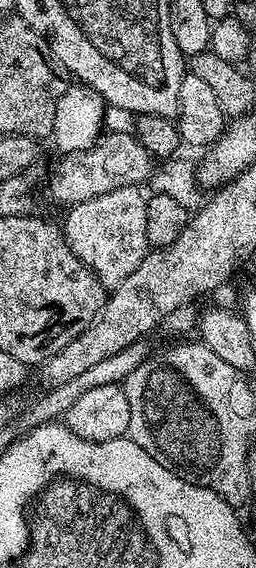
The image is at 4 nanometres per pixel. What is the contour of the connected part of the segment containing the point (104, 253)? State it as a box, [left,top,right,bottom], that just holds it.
[60,186,146,288]

